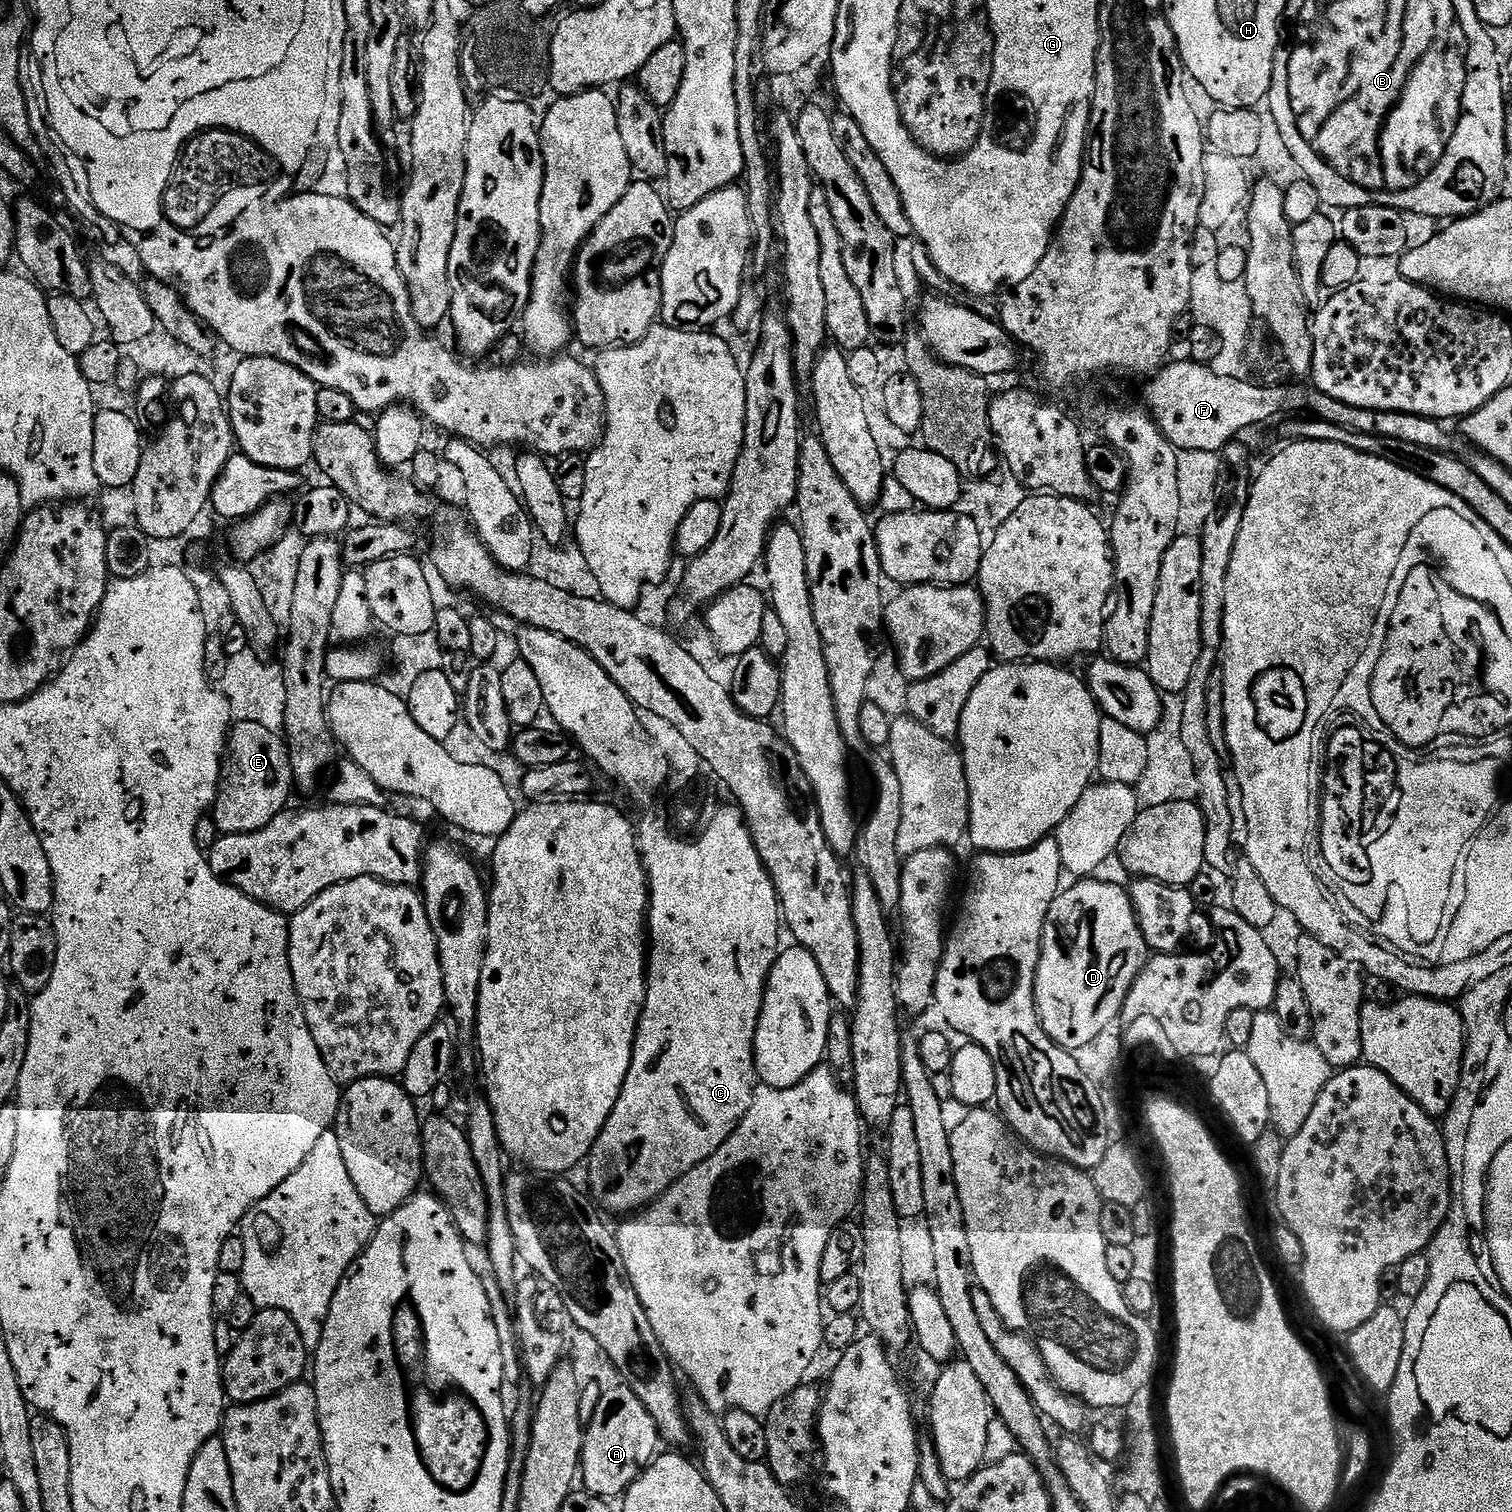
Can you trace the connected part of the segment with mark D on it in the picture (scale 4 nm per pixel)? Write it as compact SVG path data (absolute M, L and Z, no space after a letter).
M1080 878L1075 881L1073 888L1065 887L1056 901L1050 906L1048 917L1044 923L1044 937L1040 943L1040 961L1036 971L1036 1009L1040 1015L1042 1026L1046 1030L1049 1038L1058 1046L1073 1050L1080 1046L1085 1046L1088 1042L1101 1034L1102 1030L1109 1025L1112 1020L1119 1017L1123 1010L1127 995L1130 994L1131 987L1135 980L1143 971L1145 964L1150 959L1150 949L1146 938L1140 929L1140 919L1136 917L1136 907L1132 904L1132 898L1127 887L1119 888L1116 884L1111 884L1108 880L1096 880L1100 878Z

